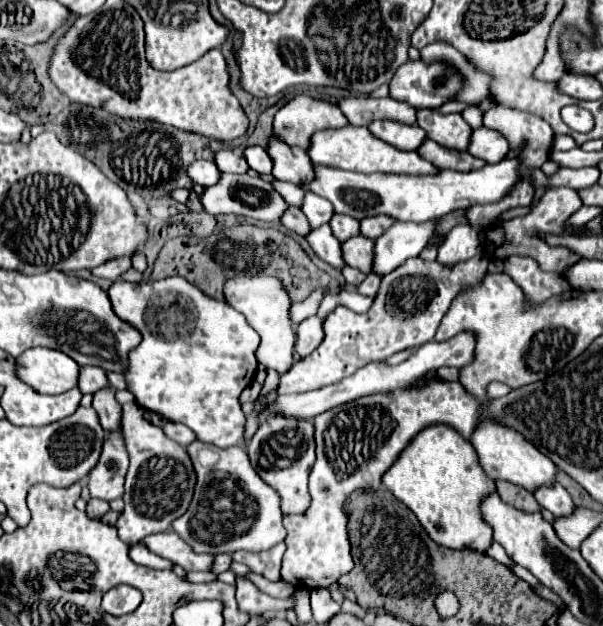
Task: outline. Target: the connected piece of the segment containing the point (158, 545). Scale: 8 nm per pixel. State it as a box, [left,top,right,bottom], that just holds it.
[141,529,213,571]

